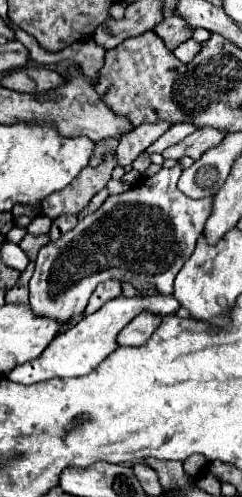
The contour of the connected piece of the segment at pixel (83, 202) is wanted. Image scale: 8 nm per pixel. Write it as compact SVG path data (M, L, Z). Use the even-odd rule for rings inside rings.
M116 150L106 152L100 166L94 166L94 168L86 166L76 176L76 180L68 184L68 188L60 192L52 192L52 196L44 198L42 212L52 220L62 214L80 214L88 206L92 196L108 184L108 180L112 178L114 166L116 166Z

